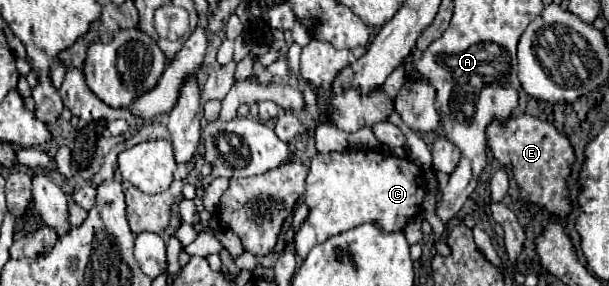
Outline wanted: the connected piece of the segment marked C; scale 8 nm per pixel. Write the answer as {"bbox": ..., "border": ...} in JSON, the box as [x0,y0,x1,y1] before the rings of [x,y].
{"bbox":[294,149,426,259],"border":[[[374,149],[316,153],[310,163],[304,193],[304,203],[310,213],[294,237],[296,253],[304,259],[314,245],[362,223],[376,223],[384,233],[402,231],[406,223],[422,211],[424,195],[426,183],[422,171],[406,157],[400,159]]]}

